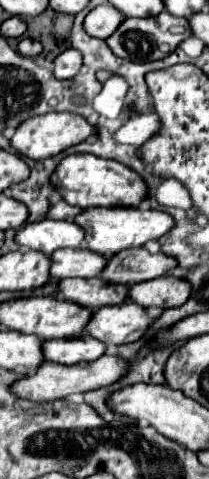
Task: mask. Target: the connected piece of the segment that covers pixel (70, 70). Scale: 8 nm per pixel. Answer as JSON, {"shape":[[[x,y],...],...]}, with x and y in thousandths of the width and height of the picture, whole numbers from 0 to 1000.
{"shape":[[[335,100],[335,104],[297,109],[297,113],[258,125],[258,142],[249,142],[249,150],[258,150],[258,159],[287,163],[287,167],[354,163],[354,159],[383,150],[392,134],[402,134],[402,129],[392,129],[392,113],[383,113],[373,104]]]}

